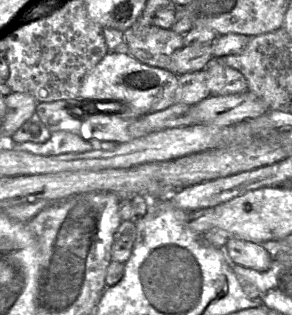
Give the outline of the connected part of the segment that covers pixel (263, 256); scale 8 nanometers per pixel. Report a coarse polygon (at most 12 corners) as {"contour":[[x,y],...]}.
{"contour":[[230,237],[231,264],[267,270],[272,255],[262,244]]}

